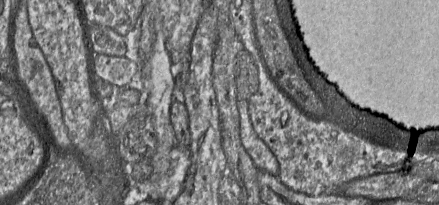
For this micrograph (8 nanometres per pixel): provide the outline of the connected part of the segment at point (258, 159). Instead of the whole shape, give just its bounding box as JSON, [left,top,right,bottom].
[237,100,279,176]

